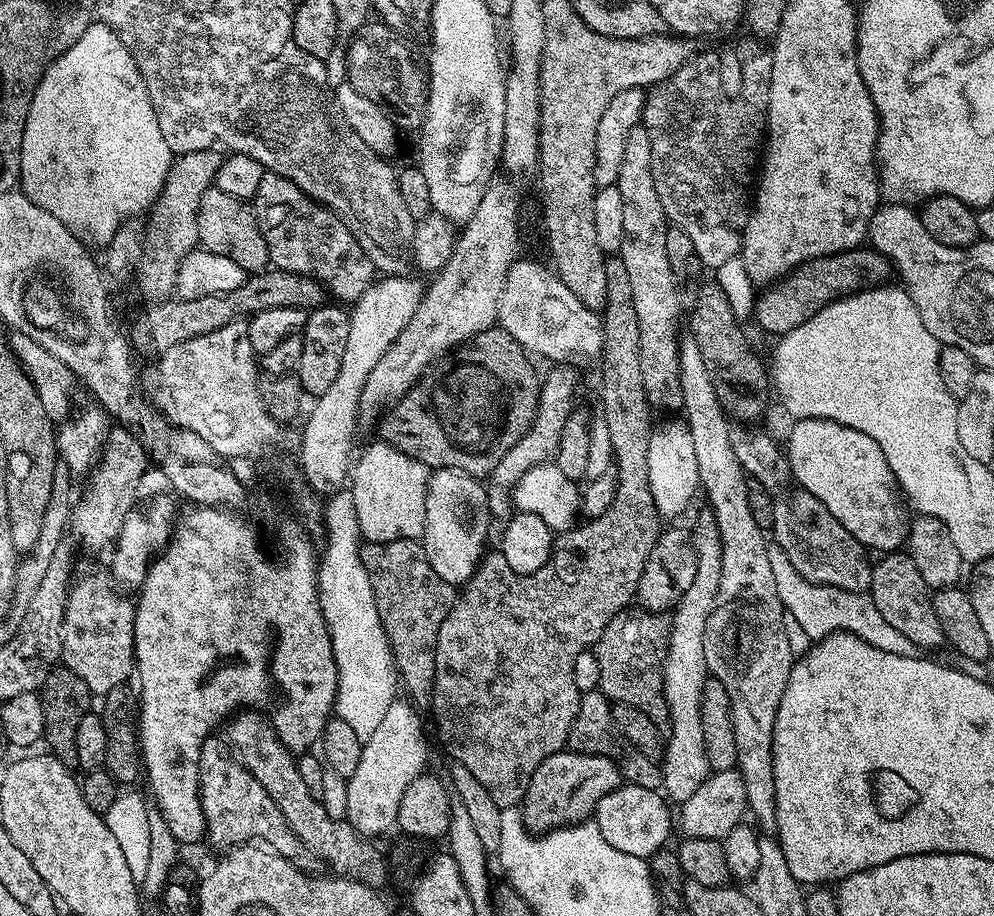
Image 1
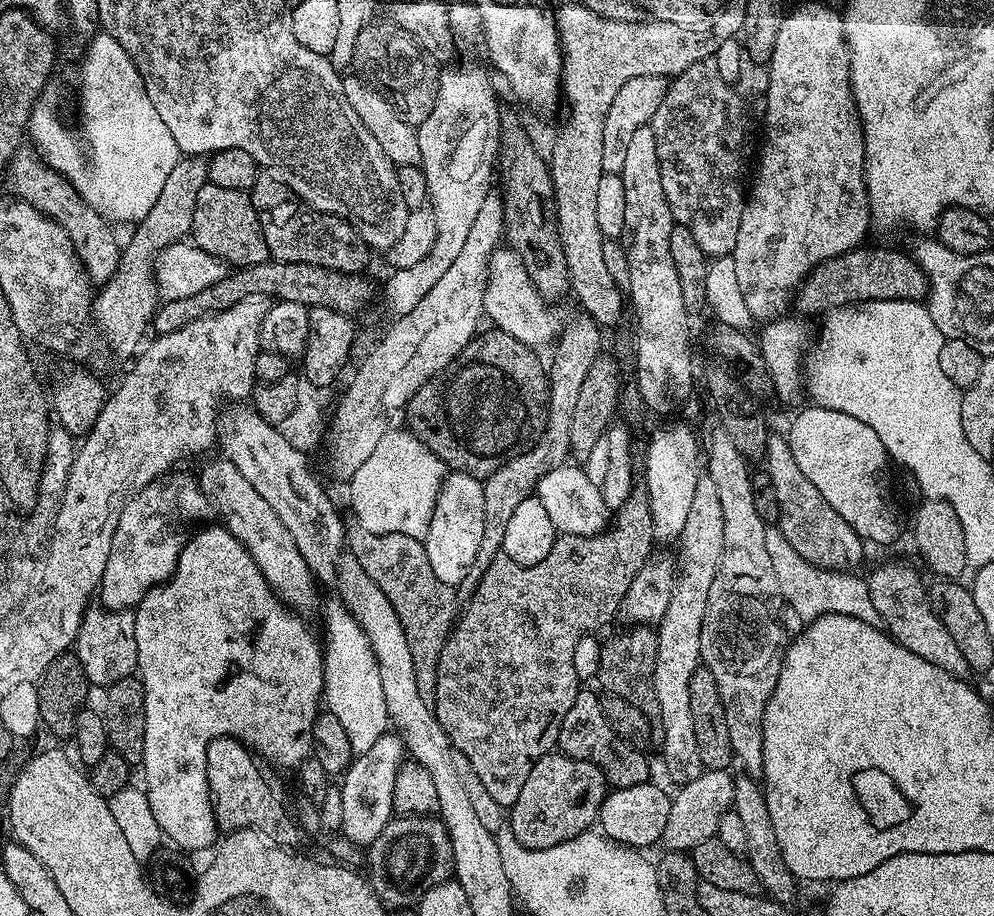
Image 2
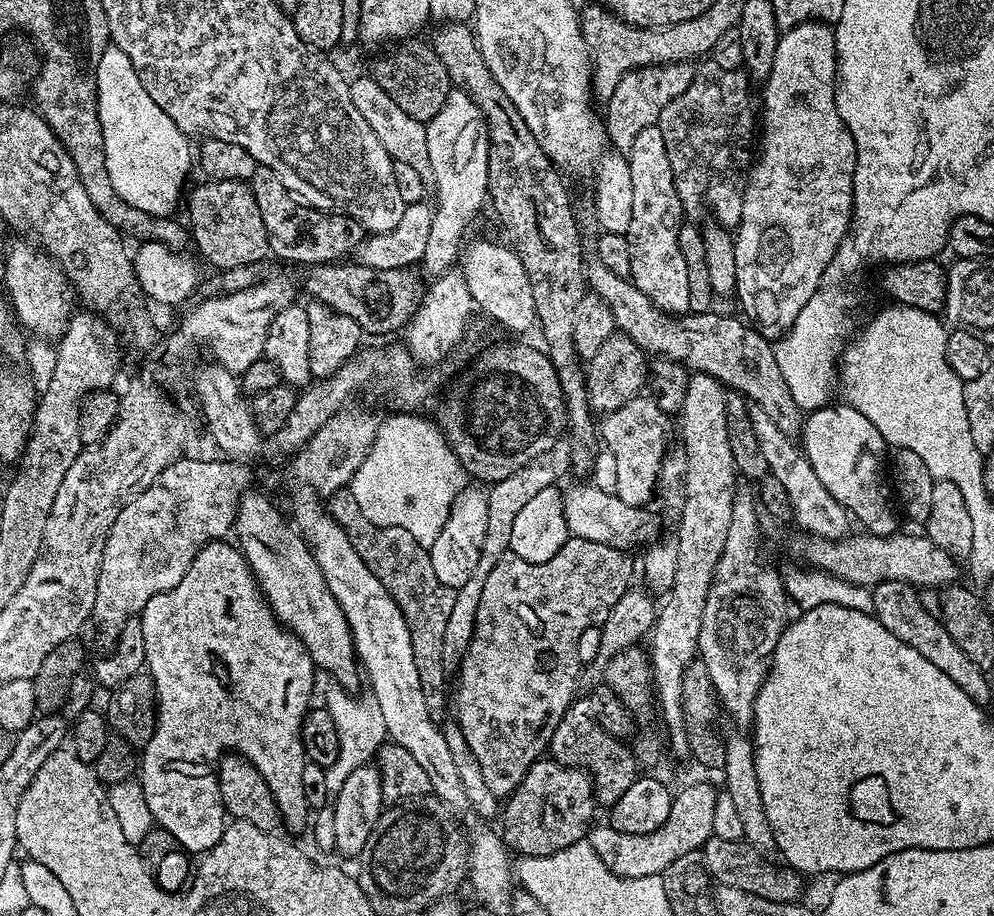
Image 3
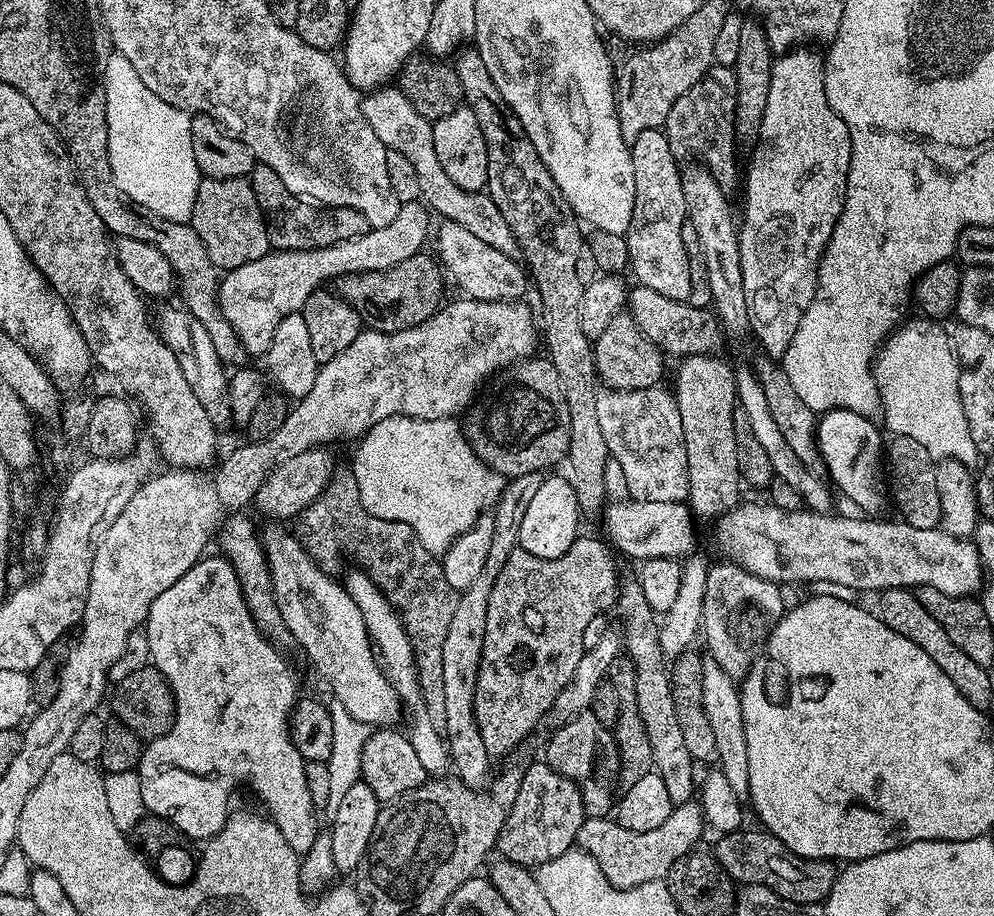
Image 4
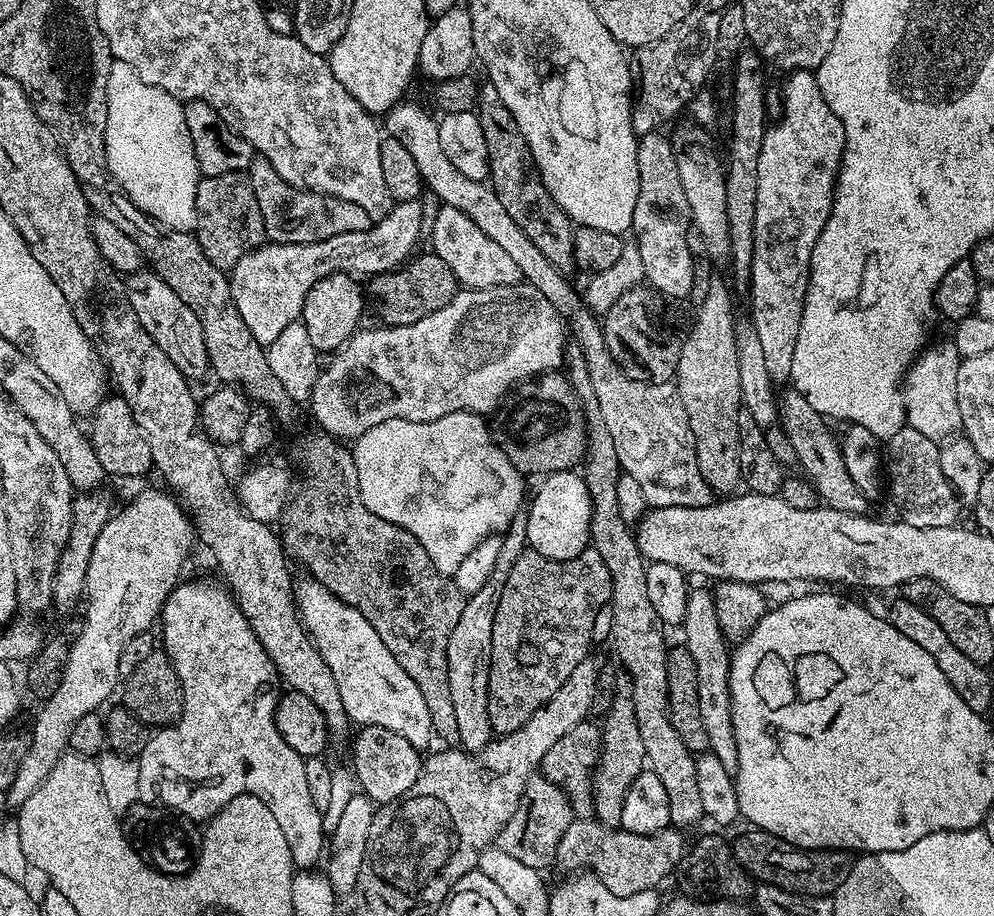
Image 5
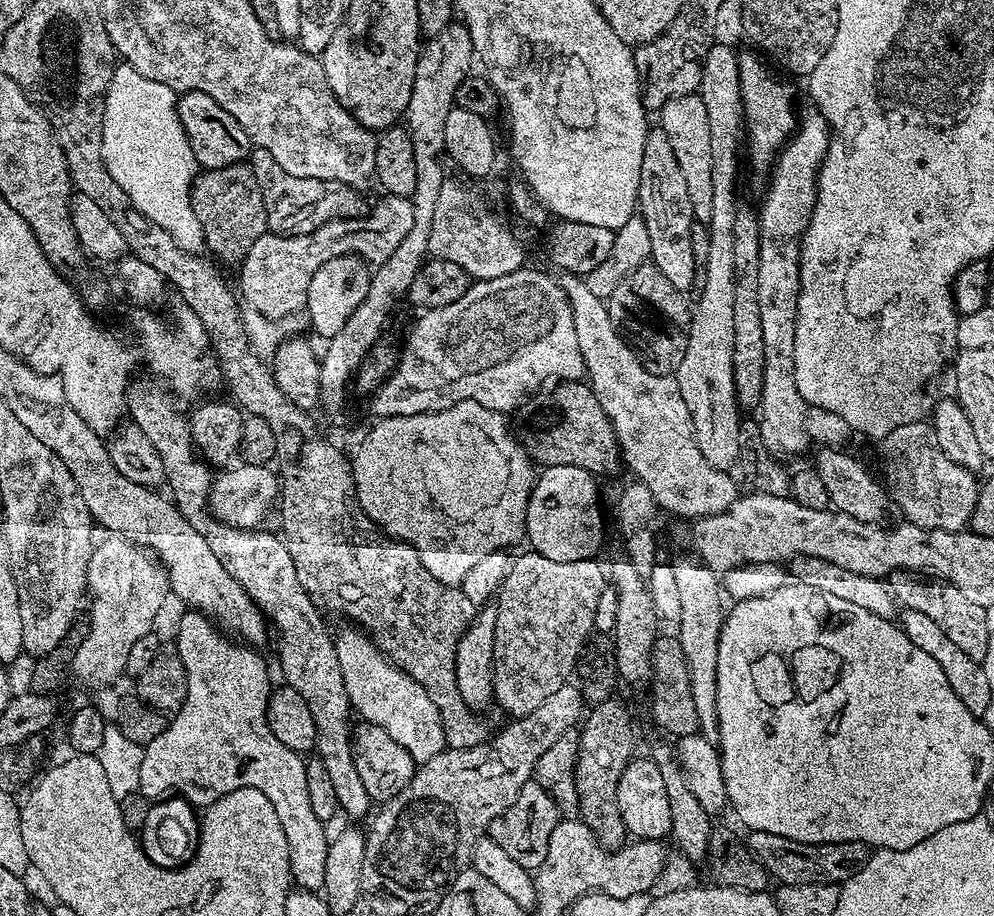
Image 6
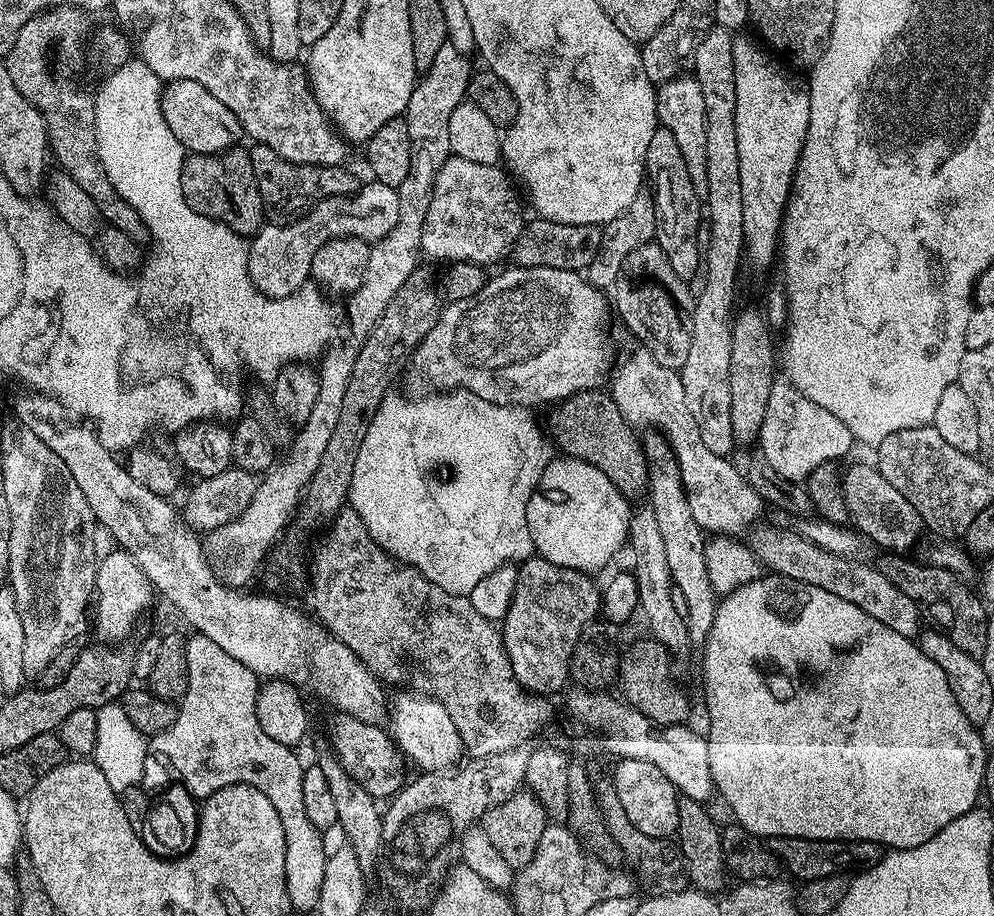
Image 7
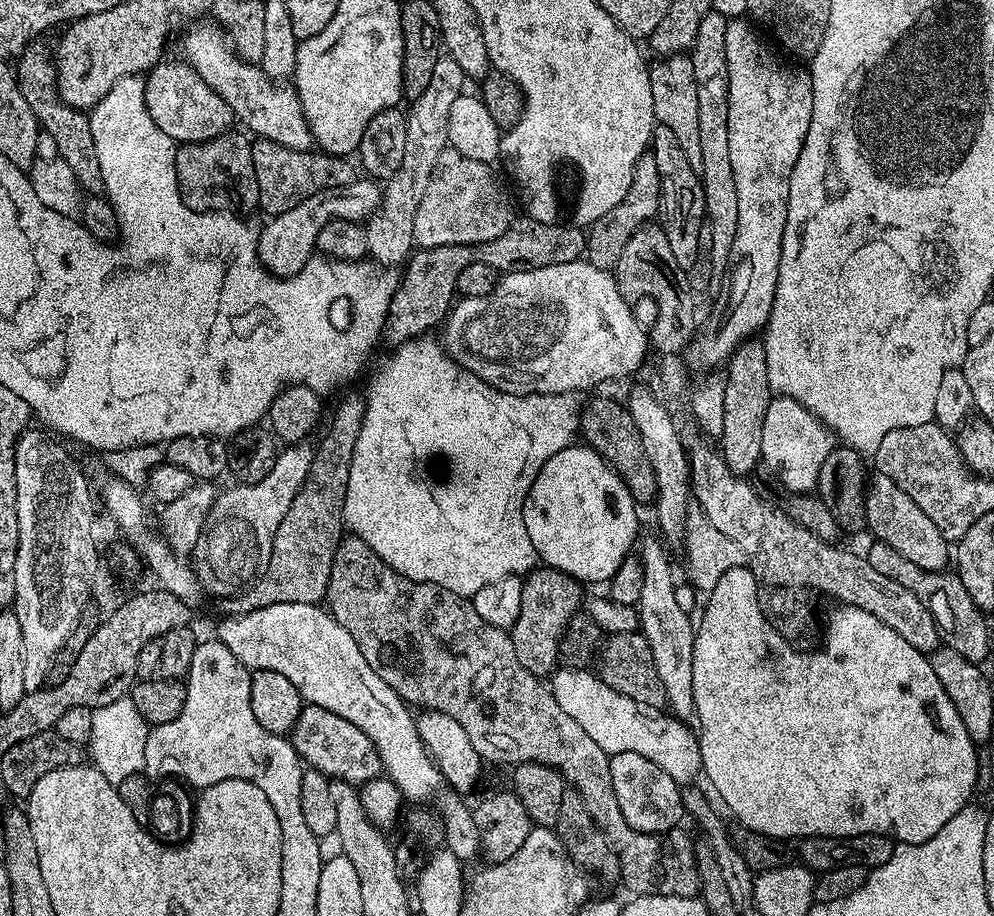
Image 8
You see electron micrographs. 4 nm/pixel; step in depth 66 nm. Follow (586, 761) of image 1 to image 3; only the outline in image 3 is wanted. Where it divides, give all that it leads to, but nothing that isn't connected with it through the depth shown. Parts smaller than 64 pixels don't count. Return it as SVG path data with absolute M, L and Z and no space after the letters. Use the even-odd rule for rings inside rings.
M541 758L533 762L530 770L526 770L526 778L522 778L520 785L503 805L502 839L517 857L558 854L558 850L566 850L566 846L574 846L587 837L594 824L592 815L595 812L598 812L598 805L592 789L592 779L581 768L571 768L551 758Z

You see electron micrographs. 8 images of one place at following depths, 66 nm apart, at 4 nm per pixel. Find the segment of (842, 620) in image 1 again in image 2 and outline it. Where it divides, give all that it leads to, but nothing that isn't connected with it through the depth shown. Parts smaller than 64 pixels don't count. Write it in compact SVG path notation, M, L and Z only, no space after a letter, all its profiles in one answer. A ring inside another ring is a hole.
M779 525L766 526L765 545L770 550L770 562L773 563L779 592L784 598L785 605L794 609L805 622L817 620L828 613L836 613L858 618L867 624L880 624L880 615L871 601L867 581L862 576L858 577L858 574L849 571L830 571L828 568L814 567L813 564L807 563L790 546Z

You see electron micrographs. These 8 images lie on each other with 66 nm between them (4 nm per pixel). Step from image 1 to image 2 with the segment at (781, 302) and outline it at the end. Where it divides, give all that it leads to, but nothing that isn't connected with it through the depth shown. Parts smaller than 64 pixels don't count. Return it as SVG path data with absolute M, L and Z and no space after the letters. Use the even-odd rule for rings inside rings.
M861 246L843 252L841 256L830 258L816 265L812 273L805 278L803 284L796 290L794 301L795 311L805 312L812 316L815 312L825 313L845 306L855 306L866 300L919 300L923 301L928 294L928 285L924 273L920 271L915 259L904 252L895 252L892 248L868 248Z

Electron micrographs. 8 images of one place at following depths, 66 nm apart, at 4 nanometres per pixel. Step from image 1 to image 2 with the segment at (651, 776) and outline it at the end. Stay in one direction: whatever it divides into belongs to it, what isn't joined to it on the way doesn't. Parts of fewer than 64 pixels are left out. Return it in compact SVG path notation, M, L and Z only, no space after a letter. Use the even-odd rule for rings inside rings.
M581 690L574 698L574 706L562 718L562 730L558 730L558 748L565 756L578 758L582 762L594 762L598 770L608 779L612 788L626 786L642 786L649 783L652 768L648 765L645 753L641 749L630 746L610 730L610 722L606 722L606 714L602 714L600 696L597 693Z

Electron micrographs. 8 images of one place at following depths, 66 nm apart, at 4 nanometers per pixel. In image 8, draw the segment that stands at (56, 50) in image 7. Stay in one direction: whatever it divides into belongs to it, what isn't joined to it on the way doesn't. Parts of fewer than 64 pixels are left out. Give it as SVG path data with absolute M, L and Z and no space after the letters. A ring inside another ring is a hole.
M33 43L24 49L15 65L16 80L22 90L22 98L30 102L30 110L34 110L36 119L40 121L41 129L52 135L56 143L55 155L74 170L74 178L78 178L81 189L88 194L96 194L105 187L106 180L102 174L102 166L98 166L98 150L94 142L94 134L90 130L89 113L79 108L72 108L60 98L56 85L56 61L53 53L40 45Z

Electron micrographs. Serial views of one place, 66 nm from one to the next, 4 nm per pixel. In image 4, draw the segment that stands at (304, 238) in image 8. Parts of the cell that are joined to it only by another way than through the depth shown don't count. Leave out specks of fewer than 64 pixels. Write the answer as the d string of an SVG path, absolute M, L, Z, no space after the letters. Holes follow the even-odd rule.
M420 200L401 204L398 218L394 218L390 226L369 228L366 234L358 238L350 238L346 242L318 250L270 250L262 258L246 262L246 266L225 271L220 281L220 309L230 326L234 326L245 353L249 357L263 357L270 350L278 322L290 314L300 312L313 292L327 285L324 284L327 280L332 282L355 272L384 272L390 266L398 266L398 262L406 262L406 258L421 251L425 247L424 239L430 236L428 212L422 205Z

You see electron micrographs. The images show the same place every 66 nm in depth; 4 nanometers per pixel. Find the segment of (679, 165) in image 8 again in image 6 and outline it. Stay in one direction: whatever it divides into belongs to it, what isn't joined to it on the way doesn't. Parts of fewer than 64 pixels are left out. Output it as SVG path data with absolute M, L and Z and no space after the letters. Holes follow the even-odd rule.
M659 126L653 127L646 138L646 146L642 146L642 170L638 178L638 212L646 222L646 230L650 230L650 260L666 274L670 286L674 286L679 292L687 293L694 282L694 217L690 206L690 193L686 191L686 181L682 175L682 169L678 167L678 157L670 146L670 138Z

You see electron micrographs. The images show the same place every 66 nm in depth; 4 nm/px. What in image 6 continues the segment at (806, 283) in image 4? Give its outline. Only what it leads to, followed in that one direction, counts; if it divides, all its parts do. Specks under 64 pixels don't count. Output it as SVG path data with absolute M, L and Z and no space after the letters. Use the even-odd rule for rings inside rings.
M808 106L805 112L803 109L799 113L796 130L792 133L791 140L780 149L780 154L770 173L772 181L768 184L764 205L759 205L758 208L760 218L758 307L762 317L762 346L764 347L764 377L758 405L758 413L760 412L758 423L762 442L766 442L766 450L770 450L770 454L774 454L781 462L788 462L791 456L800 456L803 452L811 453L817 446L839 449L847 445L844 443L850 438L853 439L854 436L852 427L843 418L838 418L838 414L830 410L822 410L806 402L806 398L798 394L798 382L794 378L794 330L798 318L798 294L800 293L800 243L814 210L816 183L820 167L828 153L829 139L830 129L824 115L815 106Z

